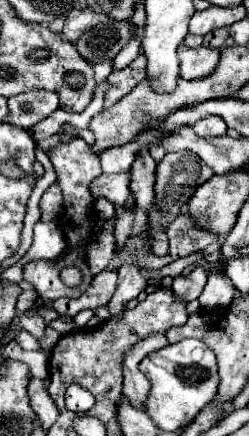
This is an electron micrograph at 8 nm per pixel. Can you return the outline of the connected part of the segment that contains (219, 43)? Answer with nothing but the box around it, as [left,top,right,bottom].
[204,27,230,49]

